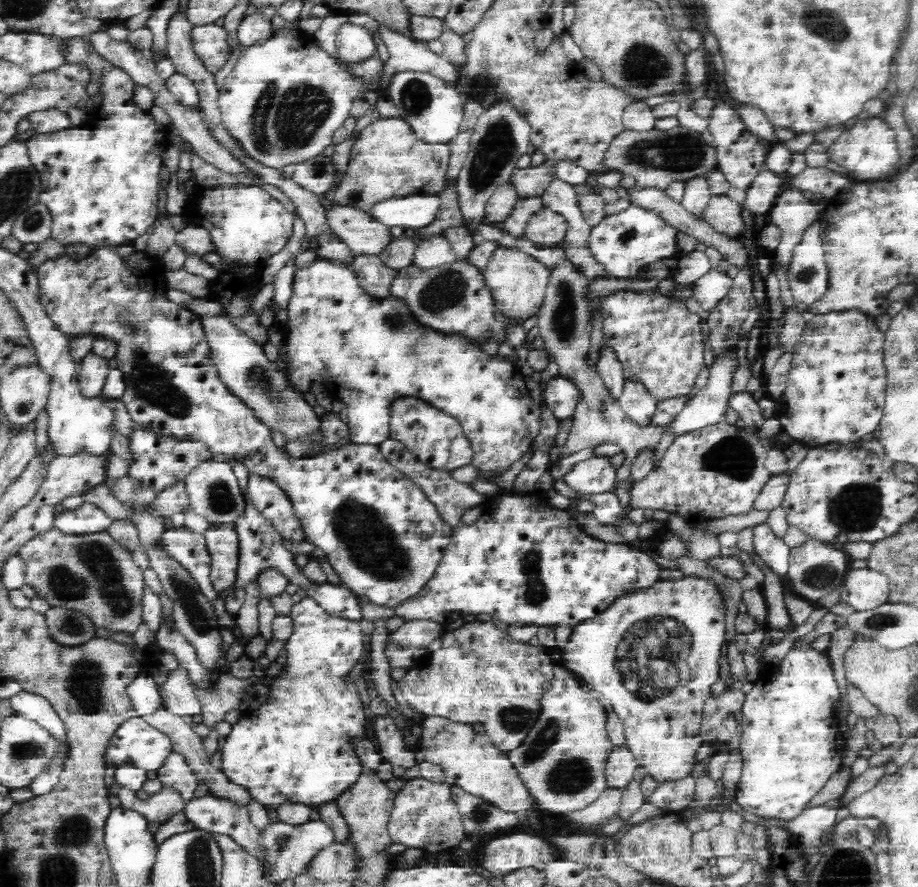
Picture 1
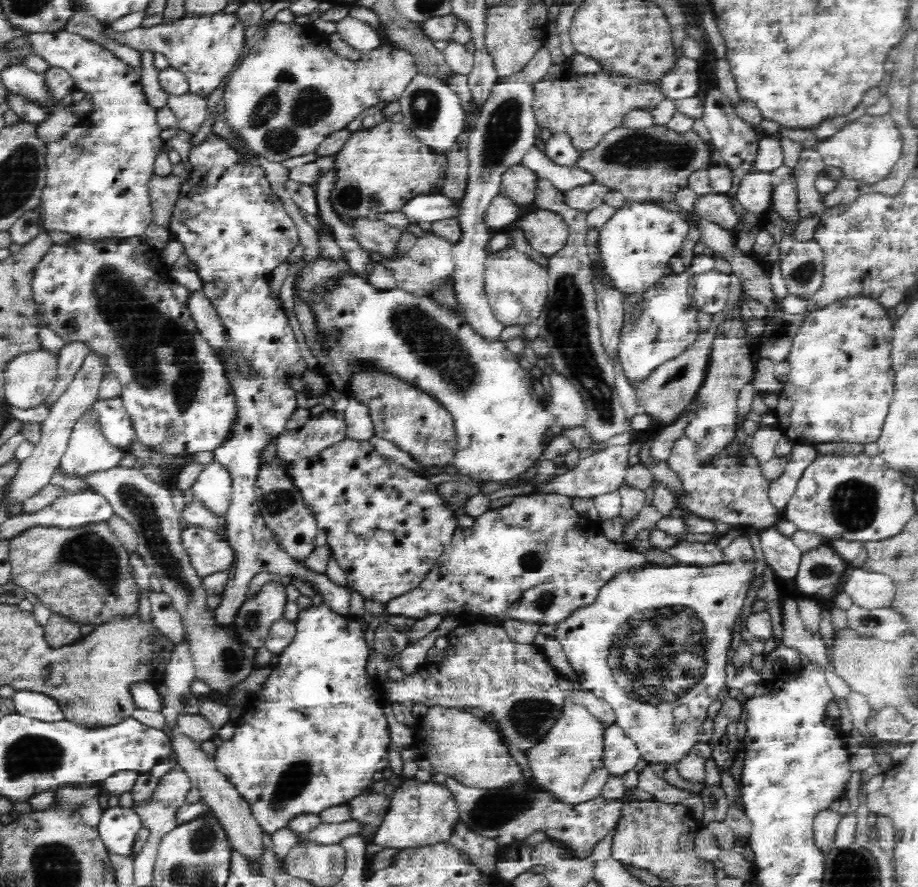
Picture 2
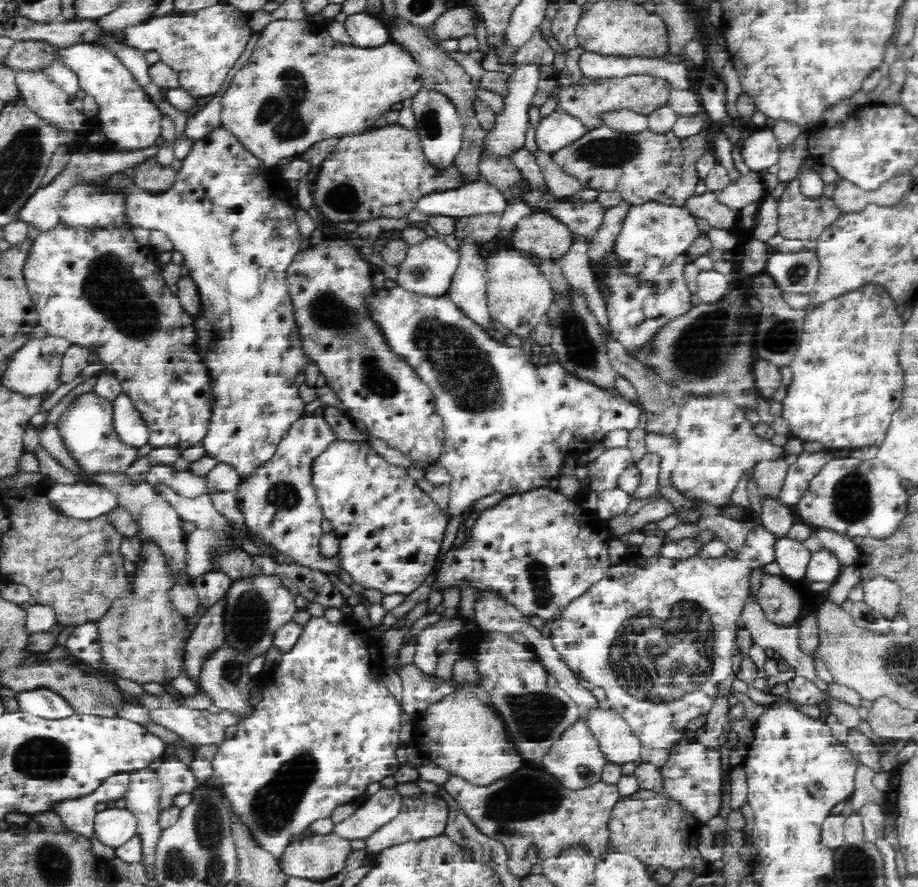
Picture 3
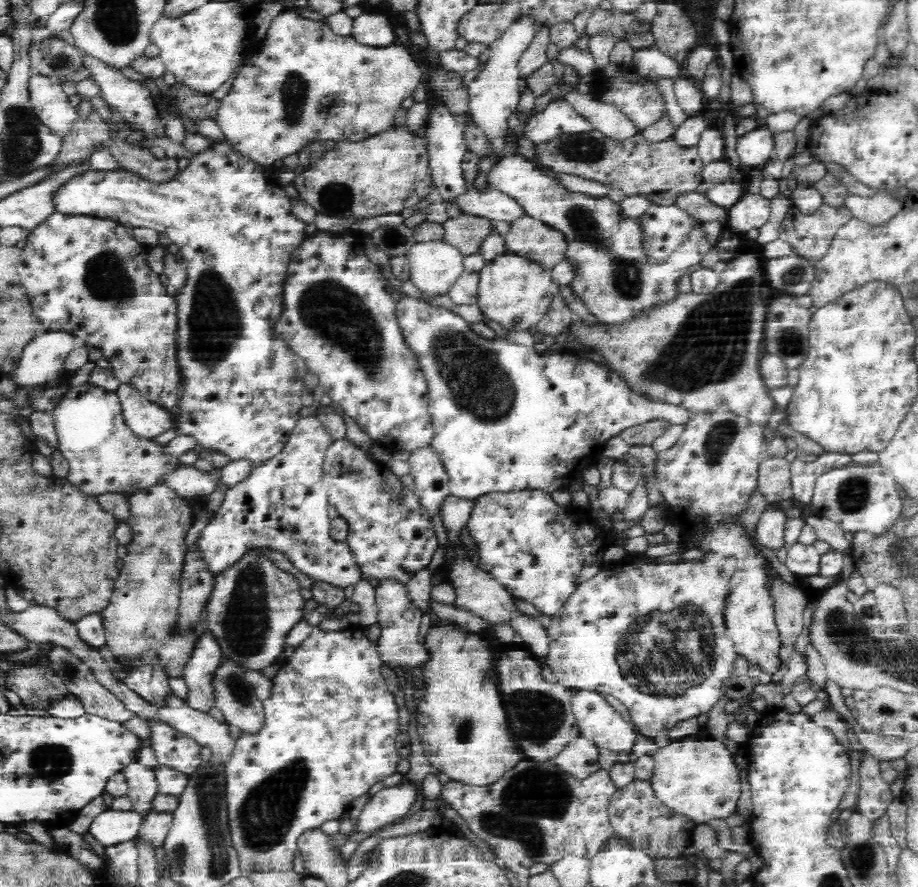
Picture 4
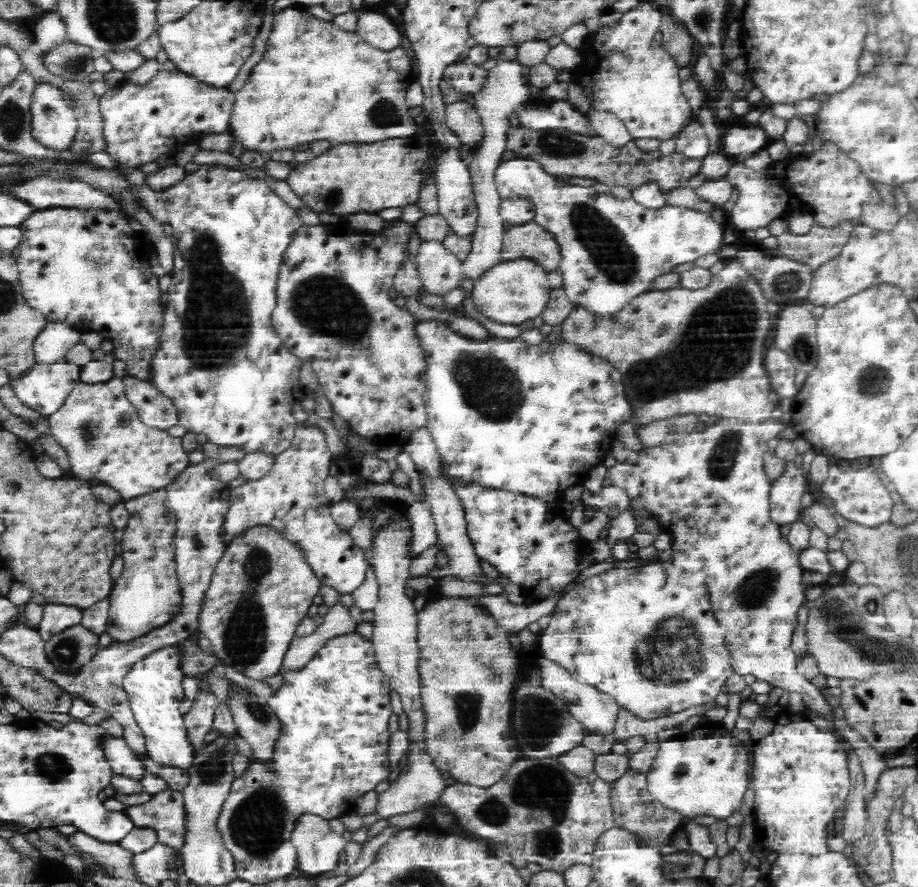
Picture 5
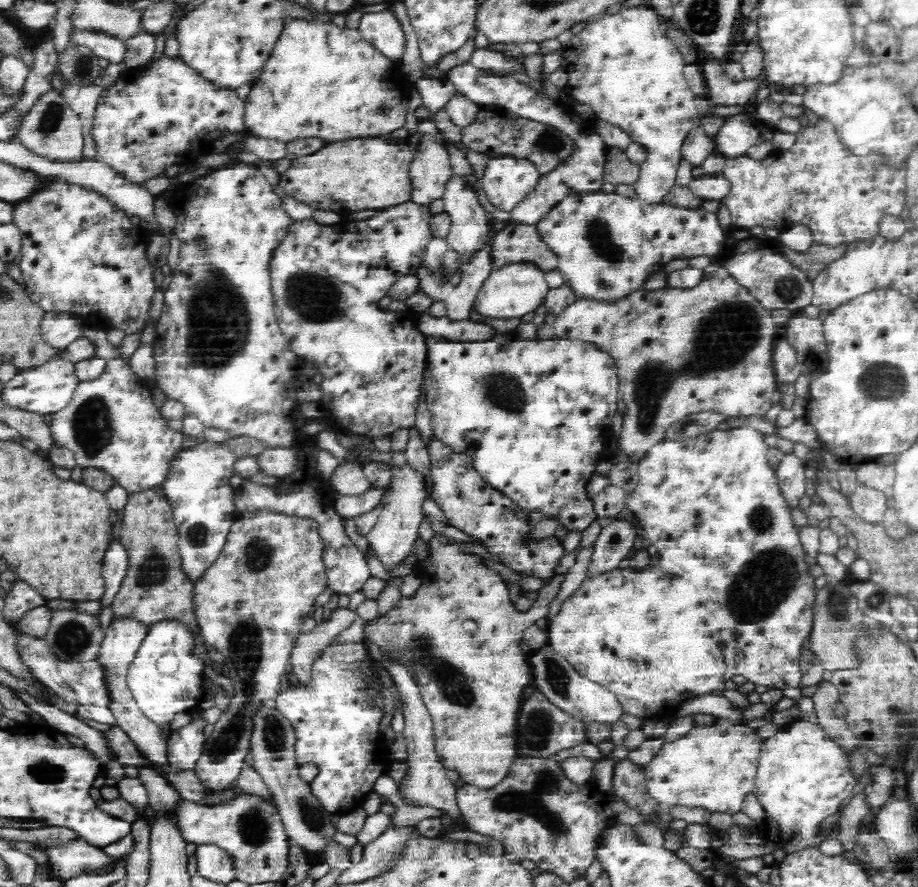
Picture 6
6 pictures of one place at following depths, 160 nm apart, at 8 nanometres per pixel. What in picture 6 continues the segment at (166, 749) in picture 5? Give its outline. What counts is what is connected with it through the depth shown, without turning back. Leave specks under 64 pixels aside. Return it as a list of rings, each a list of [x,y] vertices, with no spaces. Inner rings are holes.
[[[165,621],[148,628],[148,634],[137,650],[127,670],[126,682],[141,713],[160,727],[163,742],[168,743],[175,730],[172,720],[178,712],[188,712],[200,700],[200,683],[203,676],[204,660],[194,654],[194,634],[184,625]]]

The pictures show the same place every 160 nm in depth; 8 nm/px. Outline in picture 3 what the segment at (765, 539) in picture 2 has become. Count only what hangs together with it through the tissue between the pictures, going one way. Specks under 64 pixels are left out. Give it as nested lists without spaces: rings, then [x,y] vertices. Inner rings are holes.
[[[787,535],[777,537],[773,542],[774,562],[781,568],[781,576],[786,580],[803,580],[811,552],[802,542]]]

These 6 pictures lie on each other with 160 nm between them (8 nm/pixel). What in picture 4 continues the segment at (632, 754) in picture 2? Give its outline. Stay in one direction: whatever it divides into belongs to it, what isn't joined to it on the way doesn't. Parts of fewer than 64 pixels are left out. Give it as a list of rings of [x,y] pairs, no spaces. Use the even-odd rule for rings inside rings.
[[[590,690],[575,691],[571,707],[580,735],[591,740],[599,749],[631,754],[636,734],[603,695]]]

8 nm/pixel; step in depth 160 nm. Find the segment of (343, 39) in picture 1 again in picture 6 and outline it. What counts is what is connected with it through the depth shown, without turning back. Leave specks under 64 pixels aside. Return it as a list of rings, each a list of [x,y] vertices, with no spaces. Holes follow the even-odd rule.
[[[393,11],[365,12],[359,22],[361,37],[384,56],[400,60],[406,49],[401,24]]]

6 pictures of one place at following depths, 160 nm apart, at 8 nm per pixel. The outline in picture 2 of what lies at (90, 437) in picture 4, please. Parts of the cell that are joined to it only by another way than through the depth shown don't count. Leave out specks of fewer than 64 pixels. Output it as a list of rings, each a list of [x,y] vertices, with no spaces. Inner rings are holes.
[[[81,417],[70,434],[66,452],[62,455],[57,469],[64,478],[86,479],[94,473],[103,473],[118,466],[125,454],[125,449],[110,446],[105,441],[105,438],[99,433],[96,425],[90,421],[90,418]]]

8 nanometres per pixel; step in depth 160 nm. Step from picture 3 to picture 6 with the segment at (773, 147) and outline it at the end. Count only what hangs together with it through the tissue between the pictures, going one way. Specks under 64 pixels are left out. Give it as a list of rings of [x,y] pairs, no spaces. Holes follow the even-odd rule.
[[[746,113],[744,116],[728,117],[728,122],[724,122],[713,137],[716,153],[726,159],[746,155],[748,149],[761,140],[758,124],[750,124],[754,123]]]

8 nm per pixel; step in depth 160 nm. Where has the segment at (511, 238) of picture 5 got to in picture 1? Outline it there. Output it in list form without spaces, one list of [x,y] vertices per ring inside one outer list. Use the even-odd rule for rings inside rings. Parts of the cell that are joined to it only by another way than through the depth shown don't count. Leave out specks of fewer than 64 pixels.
[[[545,206],[525,224],[524,236],[538,246],[547,247],[564,240],[566,231],[565,218]]]

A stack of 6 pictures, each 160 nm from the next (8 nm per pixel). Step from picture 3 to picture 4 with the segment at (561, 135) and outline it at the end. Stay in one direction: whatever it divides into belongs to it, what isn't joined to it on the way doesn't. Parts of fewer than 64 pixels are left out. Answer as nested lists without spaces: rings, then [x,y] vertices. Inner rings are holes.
[[[562,98],[548,104],[526,123],[524,134],[534,146],[545,144],[561,134],[580,134],[591,131],[592,125]]]

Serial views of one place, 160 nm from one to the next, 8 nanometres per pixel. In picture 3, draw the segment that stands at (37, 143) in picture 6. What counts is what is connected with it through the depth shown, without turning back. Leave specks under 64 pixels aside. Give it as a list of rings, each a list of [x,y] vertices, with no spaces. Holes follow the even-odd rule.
[[[15,71],[14,80],[24,104],[46,123],[69,131],[84,130],[87,117],[73,108],[70,98],[42,71]]]

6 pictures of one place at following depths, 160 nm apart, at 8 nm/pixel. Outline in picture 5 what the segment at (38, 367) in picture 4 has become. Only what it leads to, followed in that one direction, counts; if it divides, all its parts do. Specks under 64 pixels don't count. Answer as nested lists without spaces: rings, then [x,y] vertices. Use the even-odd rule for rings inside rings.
[[[47,322],[32,346],[36,365],[51,366],[64,360],[80,341],[81,332],[67,324]]]

